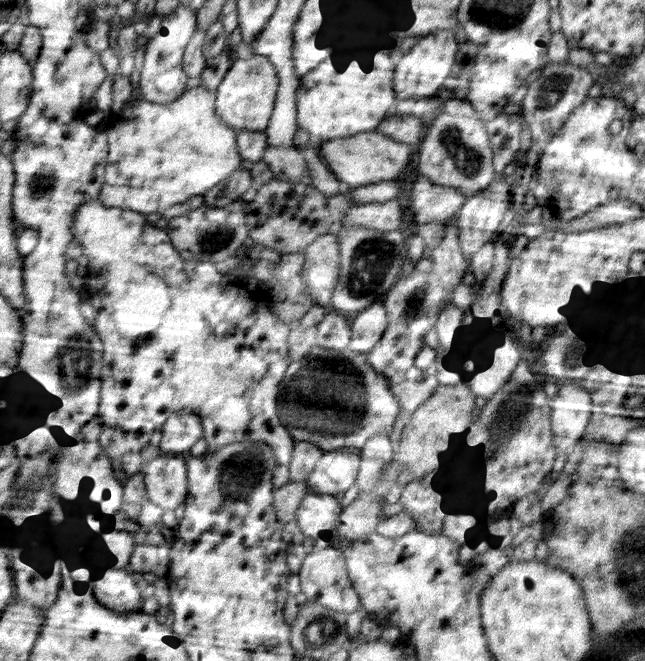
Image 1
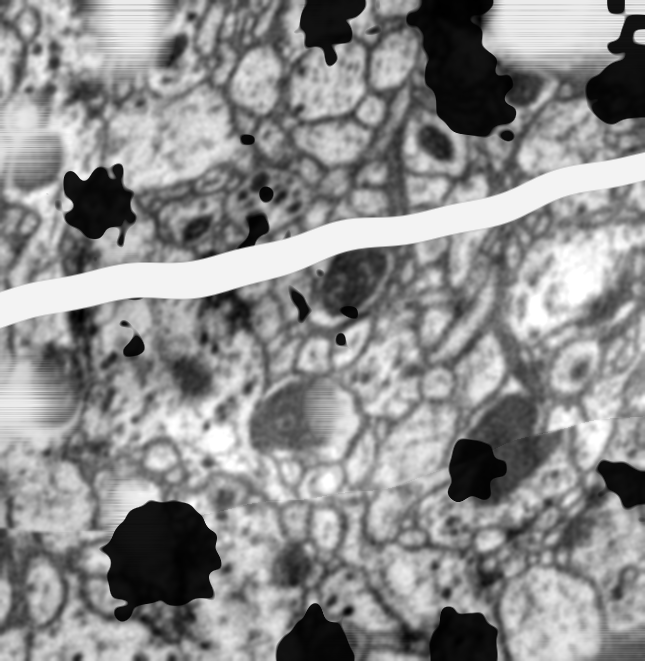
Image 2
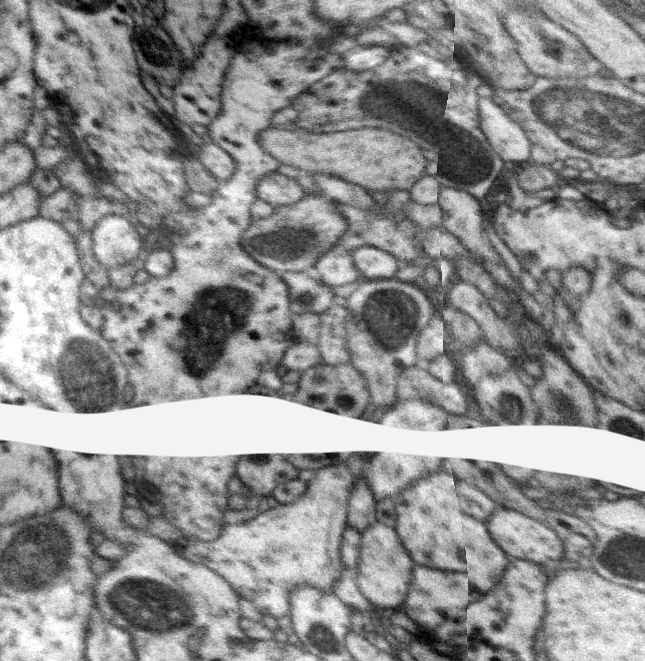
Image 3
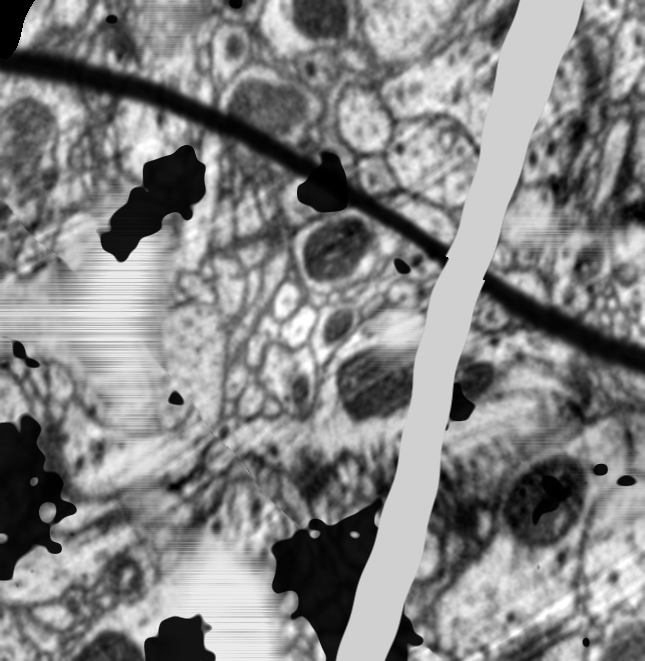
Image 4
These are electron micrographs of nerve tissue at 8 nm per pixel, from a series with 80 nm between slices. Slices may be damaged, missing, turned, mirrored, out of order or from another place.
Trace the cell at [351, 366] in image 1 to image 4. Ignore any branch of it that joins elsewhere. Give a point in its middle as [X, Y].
[292, 376]

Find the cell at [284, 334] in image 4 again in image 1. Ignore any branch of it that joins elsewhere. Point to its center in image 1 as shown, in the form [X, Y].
[333, 332]

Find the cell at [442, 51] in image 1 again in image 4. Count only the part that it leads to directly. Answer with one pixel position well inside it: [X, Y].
[364, 127]

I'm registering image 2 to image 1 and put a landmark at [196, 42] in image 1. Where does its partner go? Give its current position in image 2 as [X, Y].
[211, 27]

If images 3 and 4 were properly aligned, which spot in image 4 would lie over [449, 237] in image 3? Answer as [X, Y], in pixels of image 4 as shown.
[208, 257]

